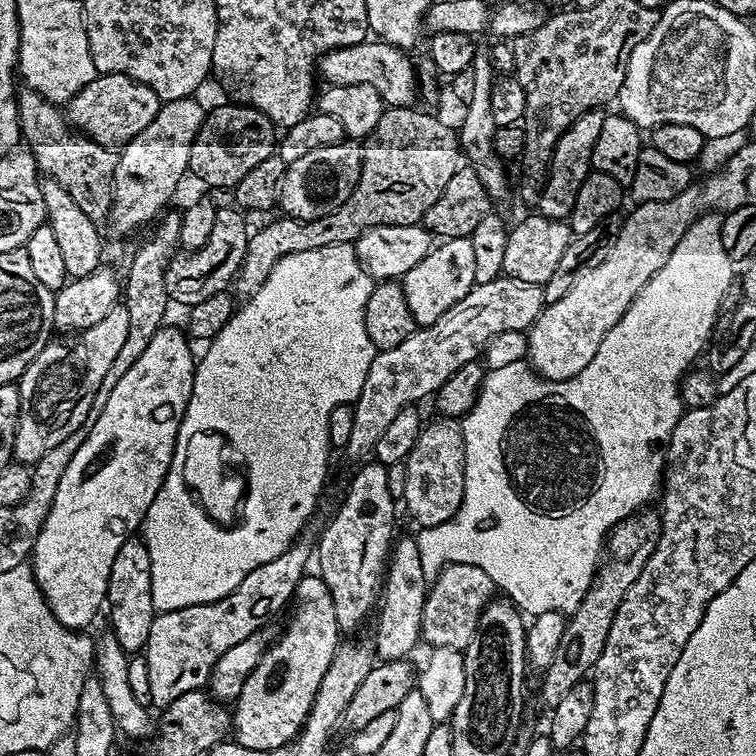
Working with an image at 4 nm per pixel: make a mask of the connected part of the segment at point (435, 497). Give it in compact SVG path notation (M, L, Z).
M435 418L421 427L418 434L418 442L414 442L414 450L410 450L408 459L404 461L402 465L402 471L404 471L404 500L402 496L402 504L408 507L408 512L412 515L412 520L416 523L416 526L420 528L429 528L430 526L442 526L442 522L446 522L450 518L454 518L454 514L458 514L458 506L462 506L462 498L464 497L464 483L466 482L466 470L470 467L470 461L468 459L468 453L464 446L464 439L462 438L462 430L460 429L460 420L456 418Z

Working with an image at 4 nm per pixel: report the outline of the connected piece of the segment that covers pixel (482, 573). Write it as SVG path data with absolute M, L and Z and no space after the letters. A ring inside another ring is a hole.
M447 564L447 566L437 574L431 581L428 589L428 597L424 603L422 610L422 626L420 627L420 635L423 643L432 648L438 646L450 646L451 648L459 648L461 650L468 647L470 638L476 633L476 623L482 614L482 610L488 601L493 599L494 585L491 578L486 574L486 570L482 570L473 564Z

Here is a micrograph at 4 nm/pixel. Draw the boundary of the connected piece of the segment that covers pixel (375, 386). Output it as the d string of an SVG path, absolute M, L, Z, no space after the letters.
M501 275L496 280L482 282L474 285L438 322L417 327L416 331L406 338L406 342L398 342L394 350L377 352L374 362L370 362L370 370L366 370L366 382L362 385L362 394L358 394L354 405L354 427L350 433L350 442L342 449L343 455L348 455L355 462L371 457L376 451L378 438L390 426L392 419L404 408L419 405L419 400L424 400L435 394L462 366L473 363L487 348L488 343L498 334L506 334L506 330L524 332L531 328L532 323L540 316L544 308L543 287L534 282L518 282L518 278Z

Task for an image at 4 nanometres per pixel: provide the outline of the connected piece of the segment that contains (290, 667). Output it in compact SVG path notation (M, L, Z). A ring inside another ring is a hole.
M305 574L300 579L291 612L284 633L273 639L258 666L250 670L250 678L246 678L231 709L235 743L250 750L287 749L296 740L312 709L314 694L322 686L330 658L342 642L334 600L319 574Z

